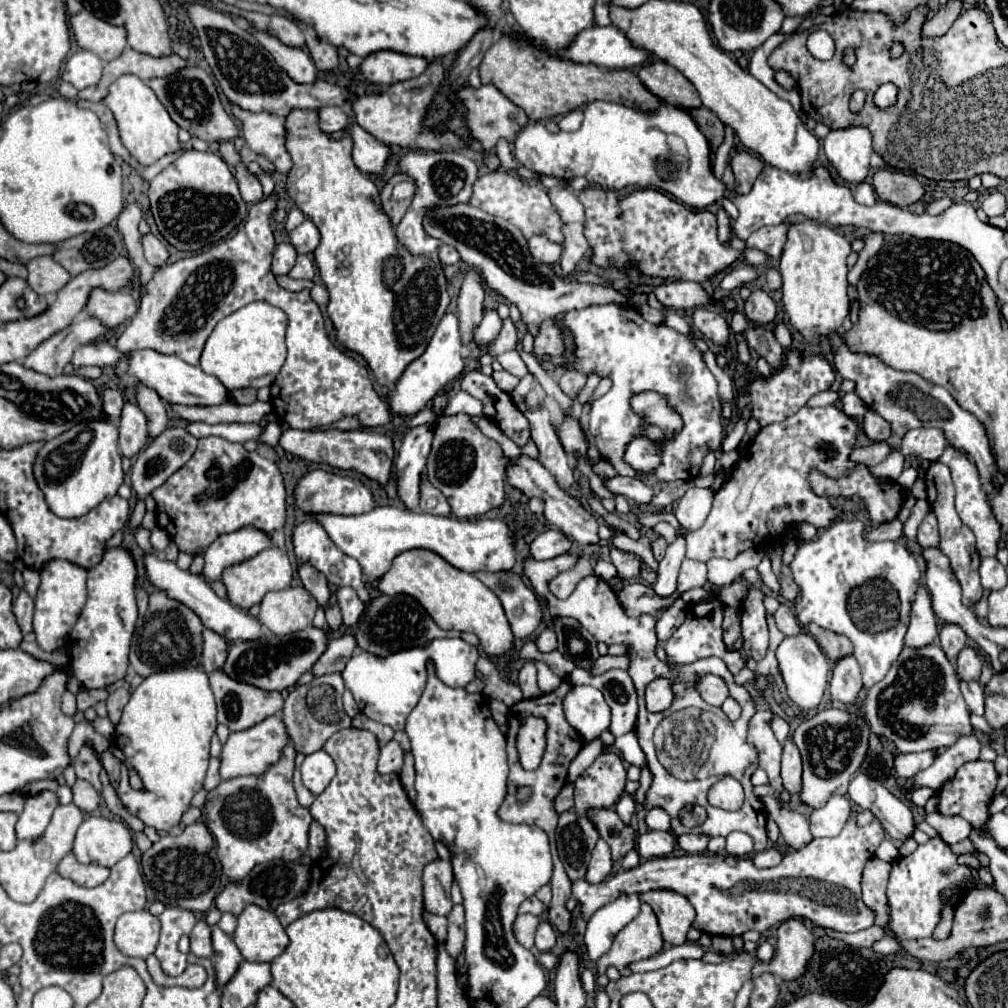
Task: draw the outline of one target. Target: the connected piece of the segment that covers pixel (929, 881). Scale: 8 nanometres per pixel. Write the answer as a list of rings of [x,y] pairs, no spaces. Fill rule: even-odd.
[[[934,837],[928,843],[918,845],[918,849],[912,855],[900,857],[892,865],[894,867],[886,891],[890,907],[888,929],[902,941],[932,937],[934,927],[940,921],[942,909],[946,907],[946,903],[956,905],[956,901],[960,899],[960,885],[972,879],[972,869],[958,865],[956,855],[940,837]]]

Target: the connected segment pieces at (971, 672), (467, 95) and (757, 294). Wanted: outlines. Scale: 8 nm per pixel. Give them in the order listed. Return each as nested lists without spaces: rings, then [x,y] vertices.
[[[964,647],[956,659],[956,673],[964,681],[978,681],[982,669],[982,659],[972,647]]]
[[[466,83],[462,89],[458,89],[456,99],[466,107],[464,123],[474,139],[478,139],[484,147],[484,151],[496,151],[496,145],[500,139],[514,141],[514,137],[528,125],[528,117],[524,117],[524,111],[516,107],[512,101],[508,101],[494,85],[482,85],[474,89],[470,83]]]
[[[754,289],[750,293],[750,297],[746,299],[746,305],[744,305],[744,313],[750,321],[754,323],[760,323],[760,325],[766,325],[770,321],[774,321],[774,315],[776,315],[776,303],[772,301],[772,297],[762,291],[762,289]]]

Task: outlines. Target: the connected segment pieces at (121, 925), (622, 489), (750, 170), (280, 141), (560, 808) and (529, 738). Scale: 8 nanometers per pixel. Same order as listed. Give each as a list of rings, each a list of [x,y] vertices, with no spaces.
[[[148,909],[124,913],[116,923],[114,941],[124,955],[146,959],[160,941],[160,919]]]
[[[614,475],[610,479],[604,479],[604,485],[614,493],[622,493],[622,495],[634,499],[640,505],[646,505],[654,497],[654,489],[644,485],[640,479],[632,479],[632,477]]]
[[[740,151],[738,155],[732,157],[730,165],[732,165],[734,177],[736,177],[736,181],[734,181],[736,193],[738,193],[738,195],[750,193],[754,179],[756,179],[758,173],[762,171],[762,161],[760,161],[758,157],[746,153],[746,151]]]
[[[232,107],[232,113],[242,123],[242,135],[248,147],[270,157],[276,171],[286,175],[294,163],[284,147],[284,119],[270,113],[242,111],[240,107]]]
[[[566,783],[564,789],[560,791],[560,797],[556,797],[556,811],[564,813],[574,807],[574,785]]]
[[[528,717],[522,721],[516,735],[516,749],[524,769],[532,771],[540,765],[546,749],[546,721],[542,717]]]

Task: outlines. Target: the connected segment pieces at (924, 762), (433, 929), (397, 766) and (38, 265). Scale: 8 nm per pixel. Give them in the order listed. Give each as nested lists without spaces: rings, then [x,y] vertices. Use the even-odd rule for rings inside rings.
[[[924,751],[924,753],[908,753],[908,755],[894,755],[894,765],[896,773],[904,779],[910,779],[922,769],[928,769],[934,759],[938,757],[936,751]]]
[[[424,911],[424,921],[426,921],[430,933],[436,937],[436,941],[444,943],[444,937],[446,937],[446,917],[440,917],[440,915],[434,915],[430,911]]]
[[[390,741],[380,749],[380,761],[378,761],[378,773],[396,773],[400,775],[404,765],[404,751],[398,745],[398,741]]]
[[[36,257],[28,265],[28,285],[38,295],[50,295],[70,281],[70,273],[52,257]]]

